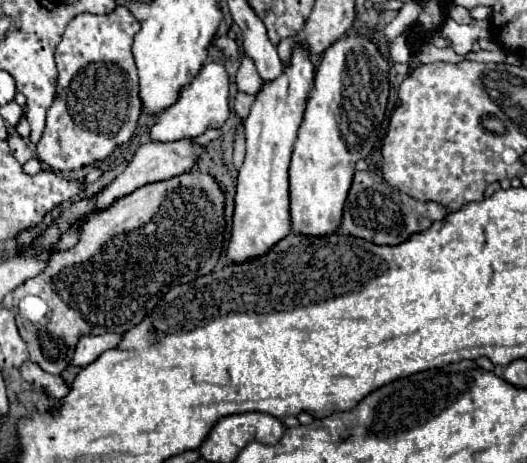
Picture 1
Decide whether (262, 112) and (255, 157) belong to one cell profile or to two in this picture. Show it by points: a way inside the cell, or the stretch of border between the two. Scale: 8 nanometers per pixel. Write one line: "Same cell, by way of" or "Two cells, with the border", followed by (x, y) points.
Same cell, by way of (253, 139)

